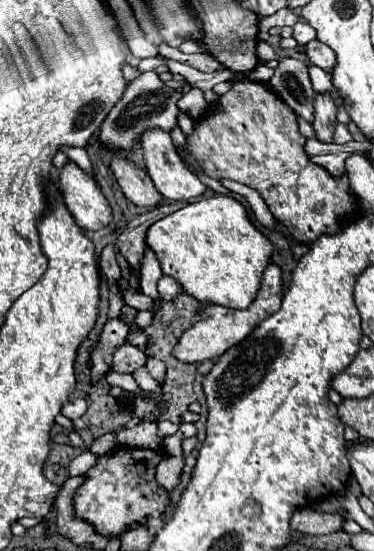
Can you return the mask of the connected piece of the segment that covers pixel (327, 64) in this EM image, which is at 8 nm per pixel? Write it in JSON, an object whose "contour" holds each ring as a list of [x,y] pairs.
{"contour":[[[313,39],[305,45],[305,55],[309,57],[309,61],[325,71],[331,71],[335,67],[335,55],[333,55],[333,49],[327,47],[325,43]]]}

